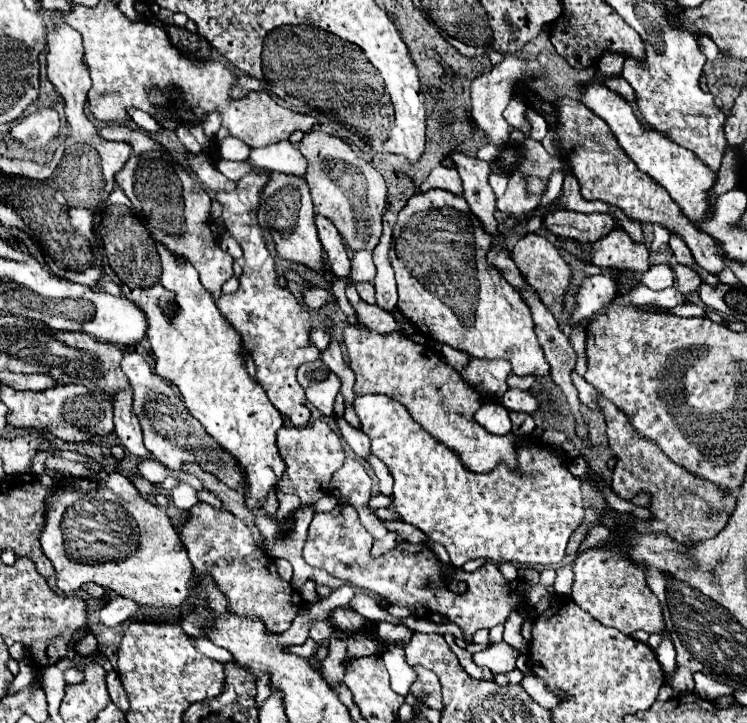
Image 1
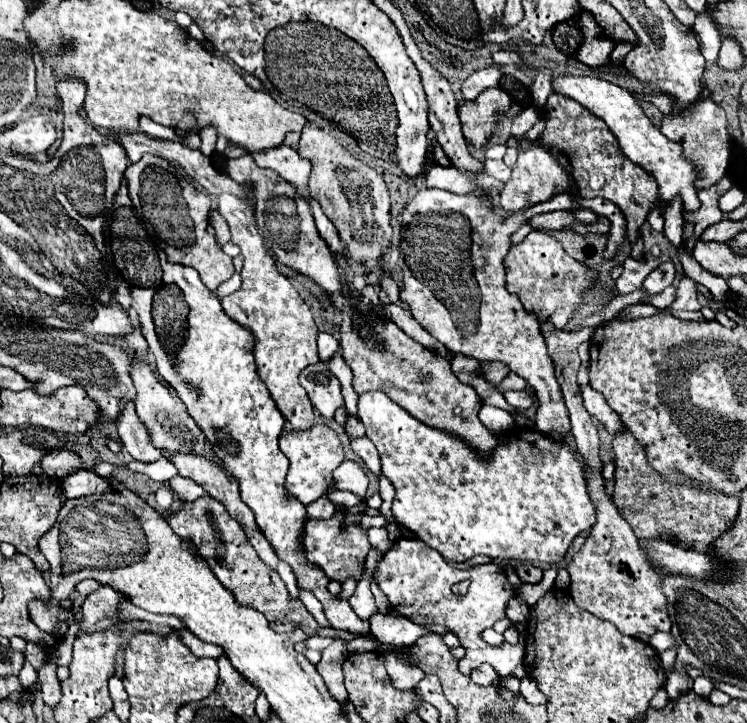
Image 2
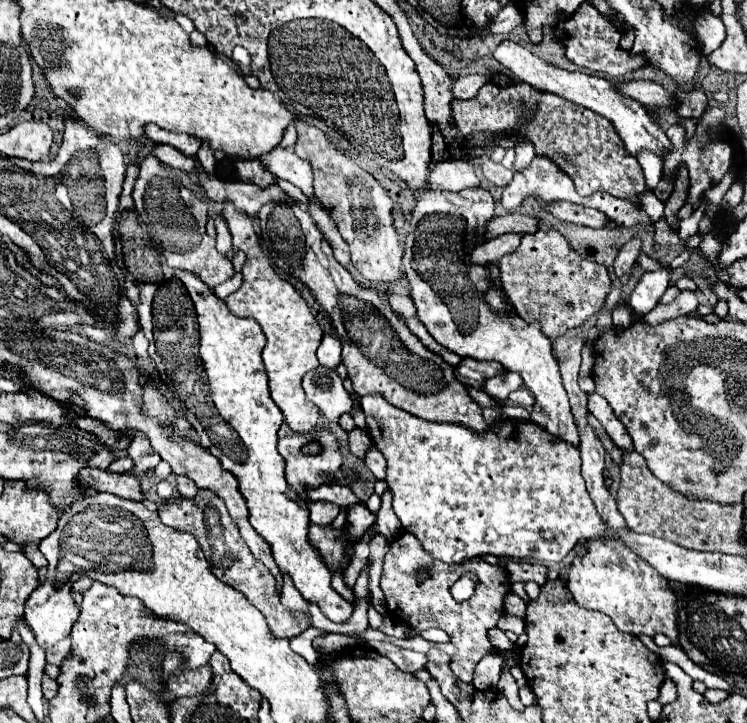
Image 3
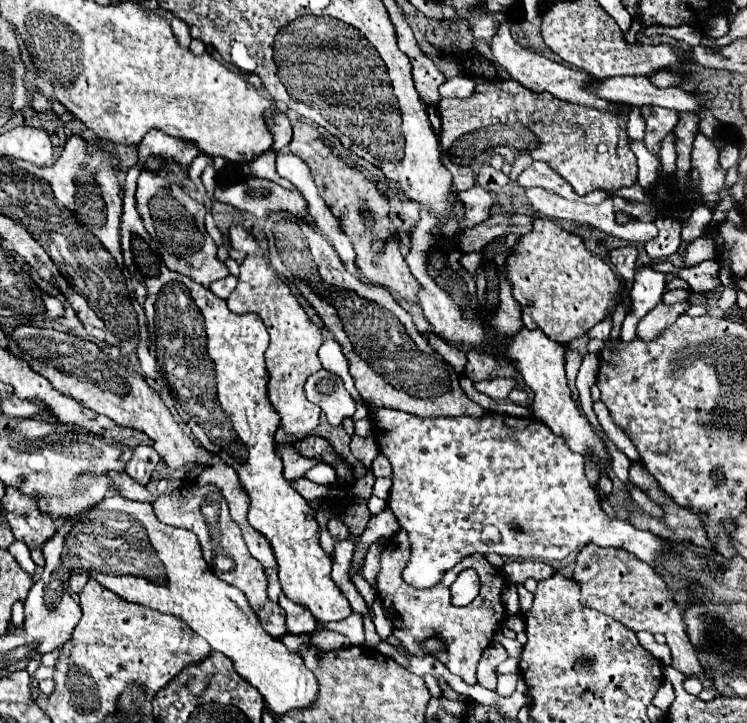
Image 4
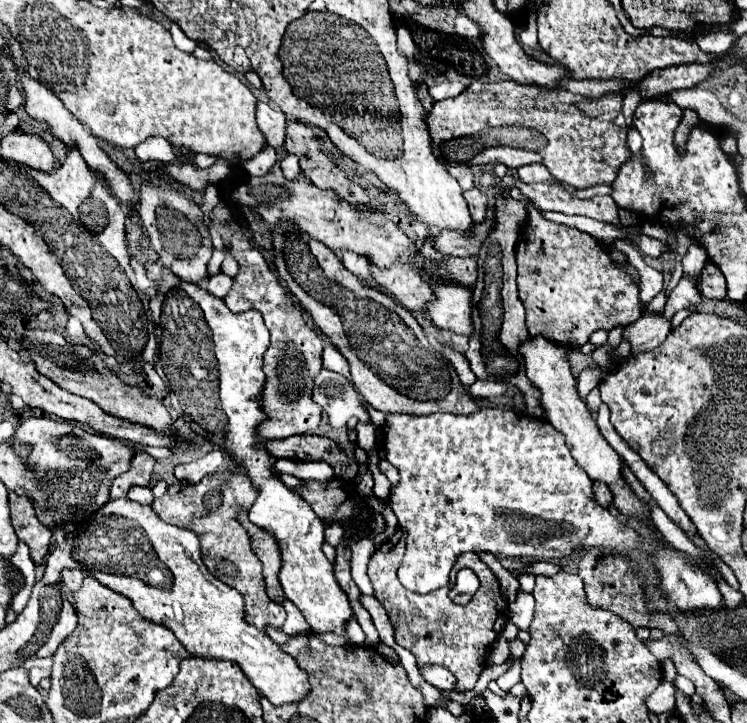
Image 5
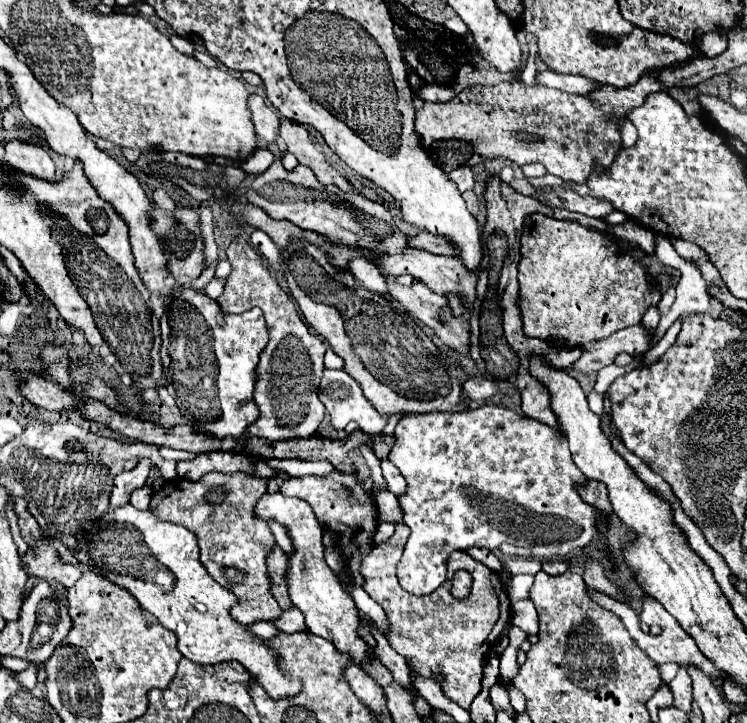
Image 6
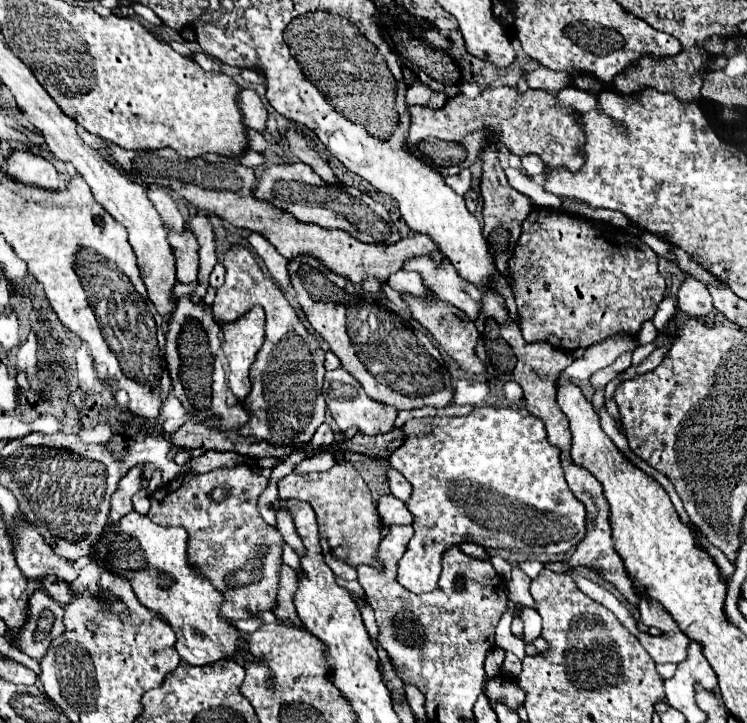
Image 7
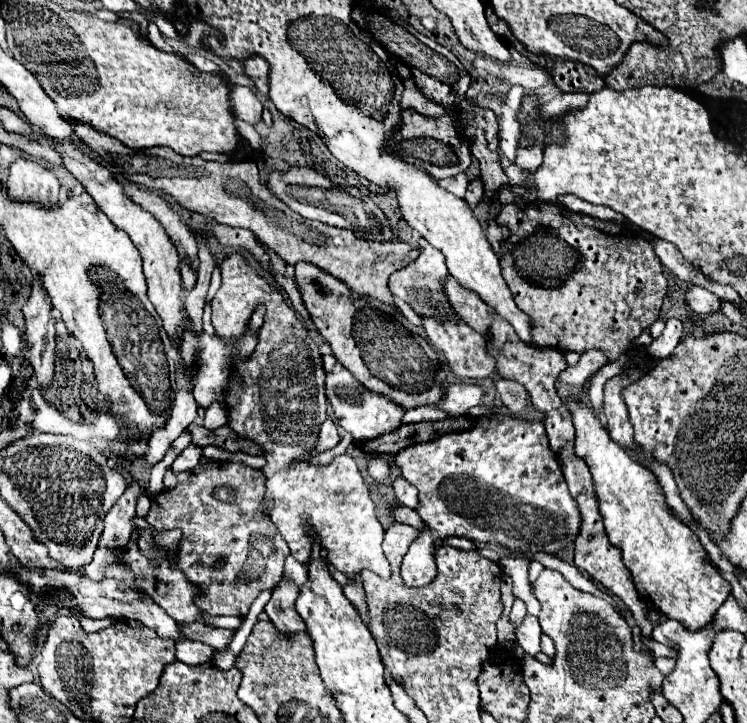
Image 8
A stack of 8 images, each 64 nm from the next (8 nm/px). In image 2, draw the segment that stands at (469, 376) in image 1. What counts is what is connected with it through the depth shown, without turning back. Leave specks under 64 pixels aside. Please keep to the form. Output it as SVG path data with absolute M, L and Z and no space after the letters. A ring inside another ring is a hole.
M480 362L480 376L484 376L492 386L500 384L500 380L504 380L508 372L510 368L502 362Z

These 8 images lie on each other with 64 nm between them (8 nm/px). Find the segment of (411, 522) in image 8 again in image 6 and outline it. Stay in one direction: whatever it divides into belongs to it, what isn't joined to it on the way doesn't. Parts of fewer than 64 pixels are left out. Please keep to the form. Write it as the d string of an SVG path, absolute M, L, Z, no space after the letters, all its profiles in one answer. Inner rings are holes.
M378 492L374 496L374 502L376 502L376 508L378 508L378 520L380 522L394 522L398 524L402 520L402 516L398 516L398 502L396 502L396 496L392 492Z

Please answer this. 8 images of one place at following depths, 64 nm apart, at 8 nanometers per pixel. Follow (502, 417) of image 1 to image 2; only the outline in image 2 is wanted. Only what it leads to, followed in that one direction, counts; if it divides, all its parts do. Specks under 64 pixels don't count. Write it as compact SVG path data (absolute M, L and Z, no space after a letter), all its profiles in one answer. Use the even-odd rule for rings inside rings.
M488 404L482 406L482 410L478 412L478 418L494 434L508 432L508 428L514 426L514 418L506 410L496 408L496 406L488 406Z

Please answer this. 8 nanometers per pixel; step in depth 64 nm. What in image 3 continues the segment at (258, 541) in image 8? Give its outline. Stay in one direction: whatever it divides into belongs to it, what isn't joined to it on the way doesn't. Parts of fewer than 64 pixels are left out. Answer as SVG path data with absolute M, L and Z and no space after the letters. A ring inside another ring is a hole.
M200 490L196 494L196 498L192 498L192 500L178 498L174 502L162 502L158 506L158 516L166 526L170 526L174 530L186 530L188 534L192 534L198 540L212 572L224 584L230 584L234 590L242 592L248 598L248 602L254 604L266 616L269 629L274 636L289 639L304 632L306 628L310 628L308 614L288 610L282 606L276 578L268 572L268 568L264 568L264 564L260 564L260 560L256 560L252 556L250 548L244 544L244 540L240 536L240 530L236 528L236 522L228 516L224 502L214 492Z

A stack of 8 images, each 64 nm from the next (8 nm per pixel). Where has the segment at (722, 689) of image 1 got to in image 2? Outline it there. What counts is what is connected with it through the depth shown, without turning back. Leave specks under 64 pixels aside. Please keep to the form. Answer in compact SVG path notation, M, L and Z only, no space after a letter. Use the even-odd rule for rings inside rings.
M698 676L698 678L694 678L694 690L696 690L696 694L700 694L700 696L710 696L710 692L714 690L716 686L714 686L714 682L710 680L710 678L706 678L706 676Z

